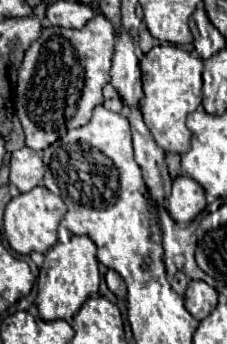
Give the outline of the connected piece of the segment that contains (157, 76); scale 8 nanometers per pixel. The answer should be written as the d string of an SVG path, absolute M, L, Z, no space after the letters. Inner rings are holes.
M157 44L141 58L143 72L143 98L141 98L141 114L145 124L149 126L155 142L165 152L185 154L191 146L191 132L185 126L185 118L201 104L201 74L203 60L195 58L187 50L175 44Z

